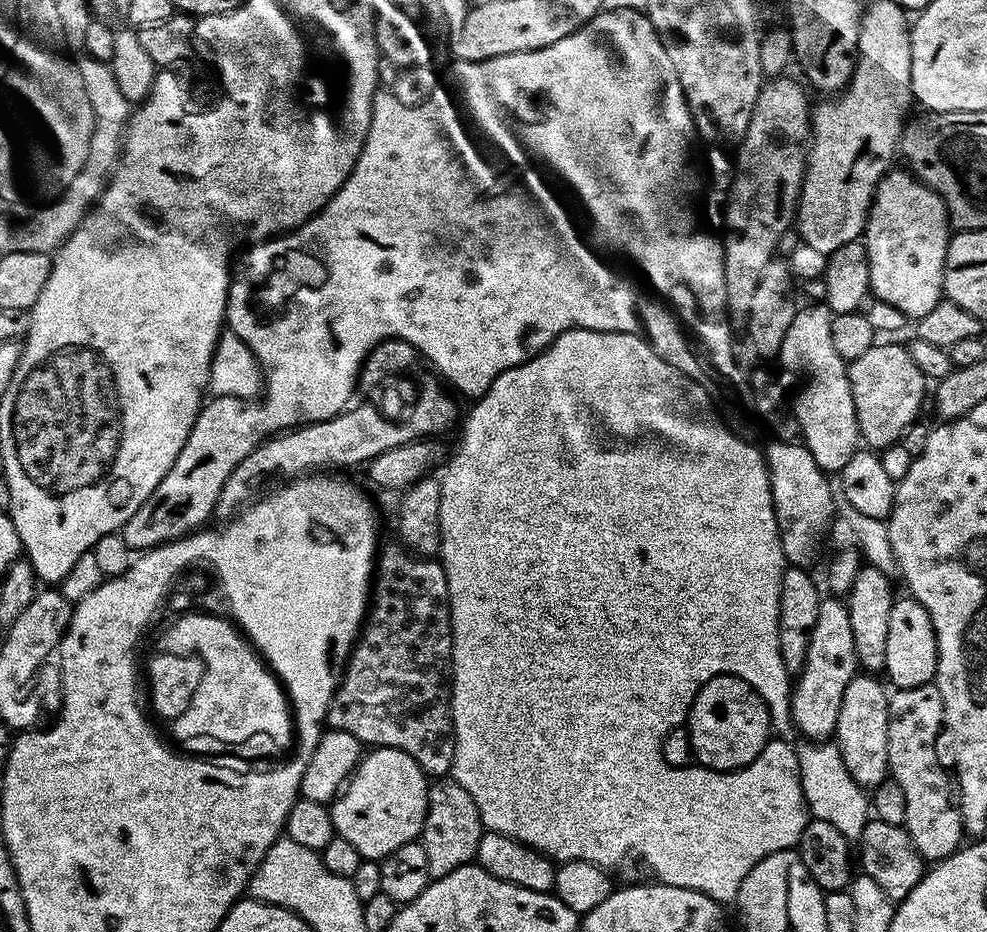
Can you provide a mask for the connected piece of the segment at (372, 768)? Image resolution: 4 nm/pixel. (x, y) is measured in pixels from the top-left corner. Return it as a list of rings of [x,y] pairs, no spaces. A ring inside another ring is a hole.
[[[373,747],[369,752],[372,753],[361,759],[342,791],[331,801],[330,811],[336,835],[346,838],[363,859],[379,862],[423,833],[430,780],[418,762],[402,750]]]

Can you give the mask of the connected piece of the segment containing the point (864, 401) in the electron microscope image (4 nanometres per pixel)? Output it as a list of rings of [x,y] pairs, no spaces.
[[[903,343],[873,344],[866,354],[851,360],[848,377],[861,441],[872,450],[883,450],[897,443],[910,425],[918,420],[926,385],[926,377],[918,366],[914,366],[914,358],[910,358],[907,347]]]

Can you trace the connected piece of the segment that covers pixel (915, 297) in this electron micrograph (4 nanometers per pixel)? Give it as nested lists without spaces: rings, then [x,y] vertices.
[[[907,170],[896,171],[888,171],[872,195],[872,208],[868,212],[862,242],[870,262],[871,295],[901,311],[907,318],[919,318],[930,314],[944,296],[944,263],[950,239],[950,221],[944,199],[933,188],[926,187]]]

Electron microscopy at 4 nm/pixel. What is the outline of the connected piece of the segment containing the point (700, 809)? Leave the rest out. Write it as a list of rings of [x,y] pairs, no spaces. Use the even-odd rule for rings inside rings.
[[[572,328],[564,332],[557,340],[553,340],[544,351],[538,353],[533,360],[527,360],[524,364],[514,366],[502,373],[491,386],[489,392],[479,397],[476,404],[468,412],[464,420],[464,429],[460,432],[460,441],[456,444],[456,453],[452,461],[444,468],[444,476],[440,481],[440,551],[439,559],[444,565],[446,582],[448,583],[448,608],[452,611],[452,670],[450,683],[452,686],[452,731],[456,737],[456,753],[452,763],[451,779],[457,780],[474,798],[474,806],[478,806],[480,821],[489,832],[497,832],[511,840],[517,840],[519,844],[525,844],[540,852],[553,862],[567,862],[581,860],[596,864],[605,870],[613,870],[623,862],[627,856],[640,856],[640,860],[653,872],[655,879],[661,884],[689,888],[704,892],[710,898],[721,902],[735,901],[736,892],[742,886],[746,874],[750,874],[748,868],[748,848],[764,848],[767,856],[775,852],[787,852],[795,849],[800,843],[802,834],[806,830],[811,815],[822,822],[830,822],[850,842],[859,841],[862,830],[868,825],[870,819],[870,796],[865,789],[850,778],[850,770],[846,770],[846,762],[842,762],[840,748],[834,742],[800,742],[796,752],[788,744],[773,739],[758,754],[754,762],[750,762],[745,768],[738,768],[734,772],[714,772],[711,768],[689,766],[687,768],[671,768],[662,758],[662,746],[666,734],[670,730],[681,727],[688,719],[688,711],[692,708],[694,698],[706,682],[710,682],[715,676],[737,676],[747,682],[762,698],[762,702],[769,708],[770,724],[773,729],[780,732],[792,732],[792,694],[790,691],[790,673],[782,662],[782,650],[778,650],[778,630],[780,629],[780,579],[786,567],[786,561],[780,549],[780,531],[778,522],[774,518],[774,506],[770,494],[770,478],[768,467],[764,461],[763,451],[743,440],[743,435],[737,434],[721,417],[711,400],[708,399],[706,390],[698,386],[690,378],[686,378],[670,362],[658,358],[652,347],[640,336],[629,332],[595,332],[589,328]]]

